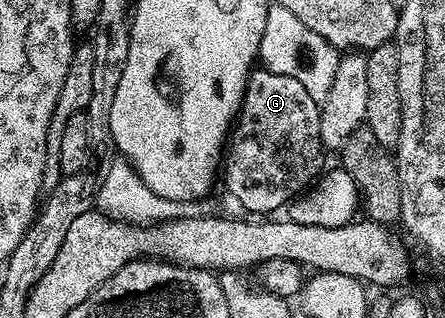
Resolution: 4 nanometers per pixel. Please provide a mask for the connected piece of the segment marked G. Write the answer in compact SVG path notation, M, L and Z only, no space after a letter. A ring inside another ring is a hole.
M257 69L250 74L245 86L245 99L231 128L221 166L222 184L225 183L232 197L249 210L246 212L269 215L275 213L271 211L282 210L320 176L325 154L319 137L320 116L320 106L295 78L266 69Z

